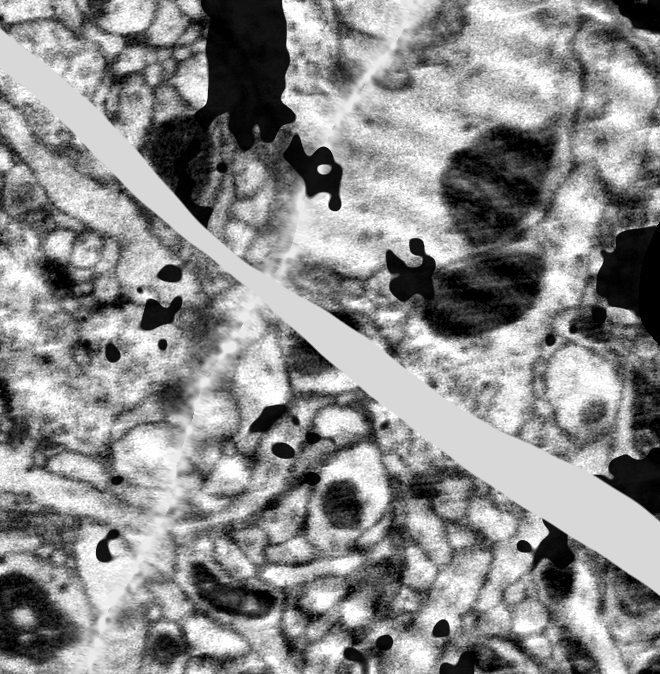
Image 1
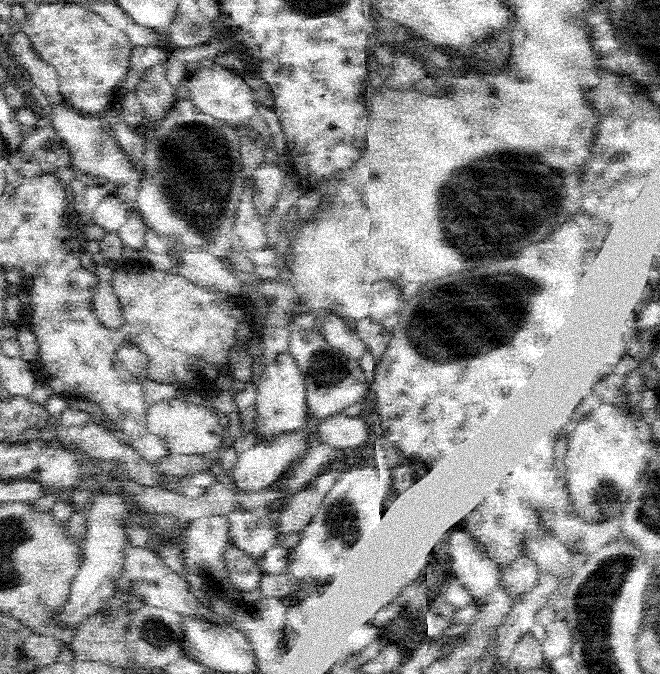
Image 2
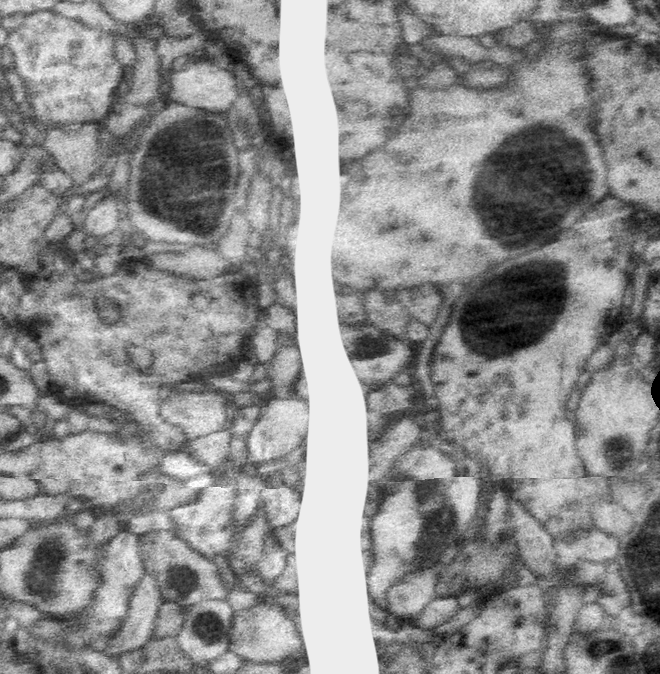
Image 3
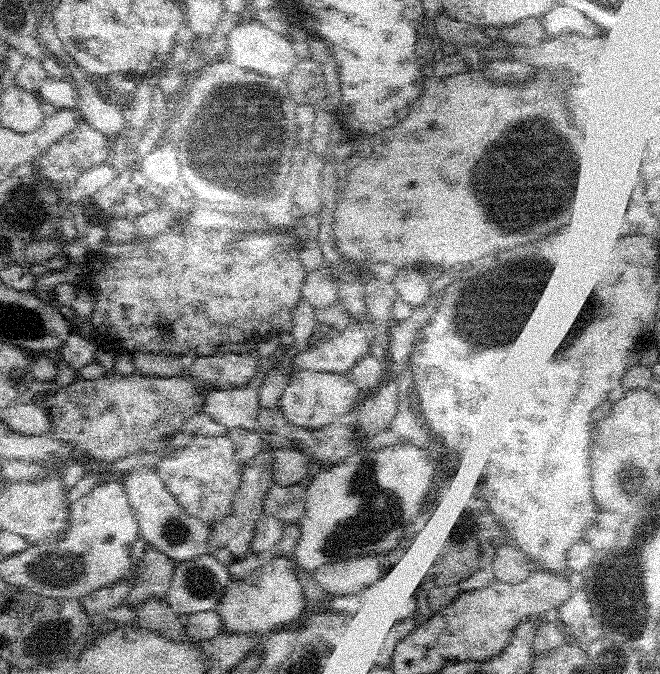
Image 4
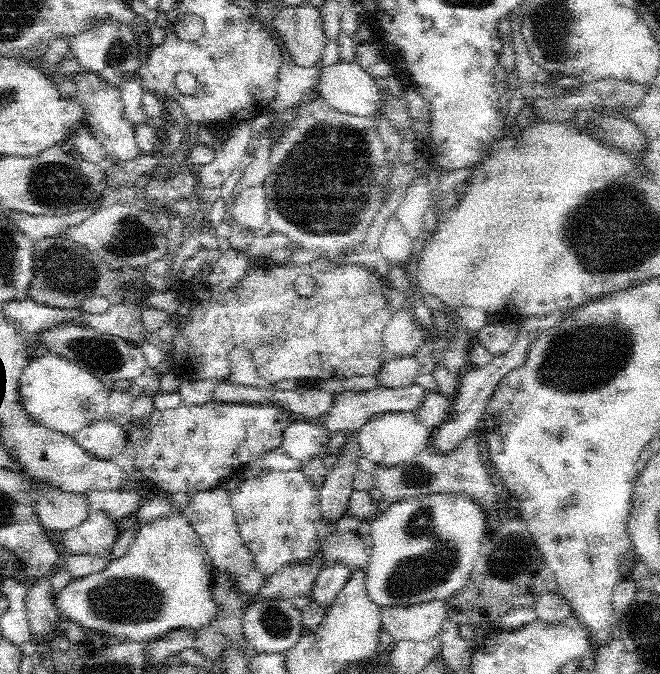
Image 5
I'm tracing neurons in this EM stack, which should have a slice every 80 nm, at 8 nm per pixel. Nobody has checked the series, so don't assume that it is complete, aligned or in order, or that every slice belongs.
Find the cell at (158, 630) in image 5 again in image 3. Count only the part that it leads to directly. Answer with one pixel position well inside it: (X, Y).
(123, 569)

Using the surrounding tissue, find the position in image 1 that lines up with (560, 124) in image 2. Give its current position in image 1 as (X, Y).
(534, 85)

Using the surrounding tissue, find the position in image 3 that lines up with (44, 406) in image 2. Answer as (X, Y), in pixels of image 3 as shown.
(52, 411)

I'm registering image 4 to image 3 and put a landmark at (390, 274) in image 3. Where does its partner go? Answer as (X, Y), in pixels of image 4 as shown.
(384, 247)

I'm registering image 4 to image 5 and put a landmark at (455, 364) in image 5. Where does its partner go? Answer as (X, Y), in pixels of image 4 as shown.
(378, 322)

